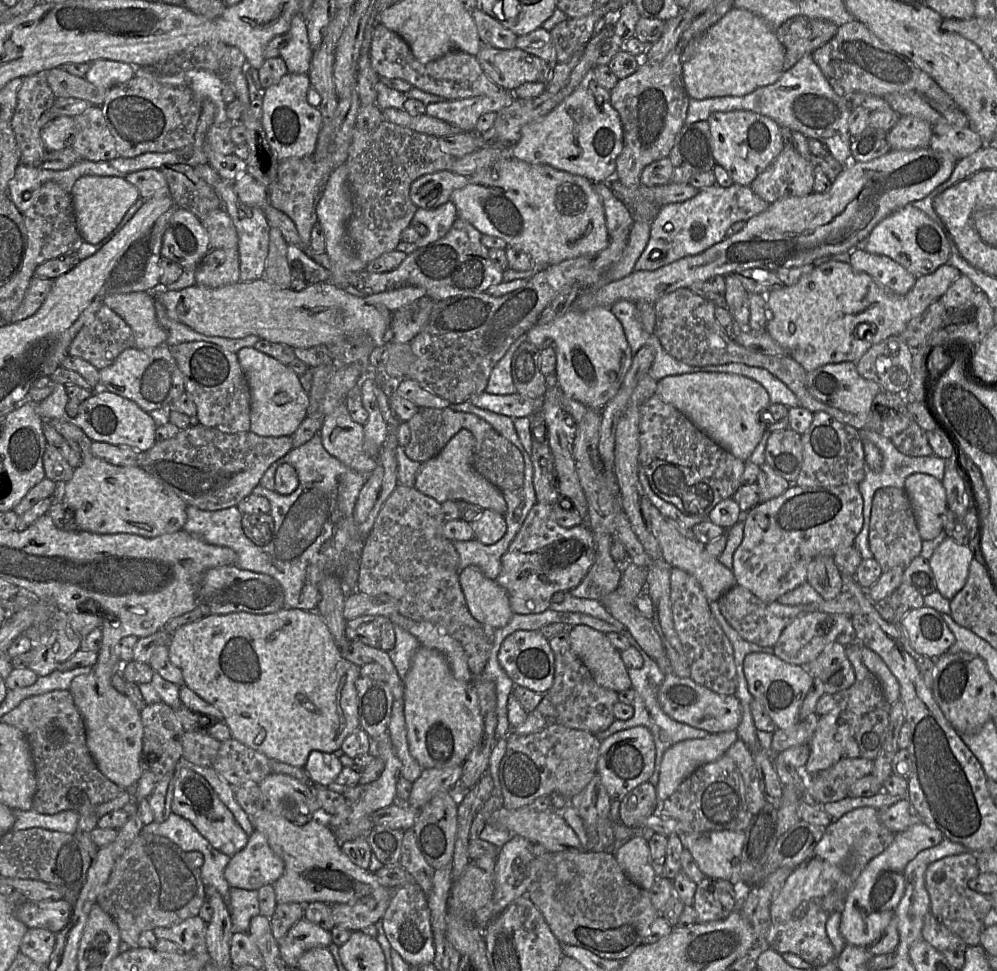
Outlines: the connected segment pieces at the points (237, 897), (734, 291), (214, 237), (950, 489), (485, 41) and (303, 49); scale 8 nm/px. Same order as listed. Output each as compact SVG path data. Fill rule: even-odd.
M230 887L229 909L233 932L248 933L251 919L260 914L258 891Z
M734 273L725 276L724 298L735 323L743 332L750 332L749 293Z
M212 212L201 220L206 228L212 249L238 247L238 234L231 217L226 212Z
M954 455L945 461L945 472L941 482L946 491L948 509L964 517L971 507L964 472Z
M478 7L472 11L472 16L482 46L498 49L512 49L516 47L517 35L505 28L498 20L492 18Z
M295 15L286 34L287 44L280 52L288 73L309 74L313 51L308 39L305 17Z

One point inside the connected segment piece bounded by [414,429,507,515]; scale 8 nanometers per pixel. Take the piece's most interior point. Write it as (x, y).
(450, 475)

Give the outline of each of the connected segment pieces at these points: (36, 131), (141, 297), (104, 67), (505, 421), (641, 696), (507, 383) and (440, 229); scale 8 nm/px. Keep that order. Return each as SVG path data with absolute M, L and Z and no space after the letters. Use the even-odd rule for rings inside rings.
M40 72L23 78L10 128L20 150L20 164L39 167L47 154L38 120L53 105L56 97Z
M132 292L109 295L104 299L104 305L131 327L135 347L142 350L166 345L168 335L157 320L155 301L152 292Z
M96 60L84 78L97 87L109 89L133 78L136 68L141 67L114 60Z
M470 401L462 403L450 403L449 407L454 411L472 413L489 423L498 433L512 442L520 451L526 452L514 426L513 418L498 414L483 408L479 408Z
M627 630L622 631L621 633L625 634L629 638L631 645L636 647L640 651L644 660L643 666L640 669L628 668L628 674L632 683L631 687L635 690L635 699L632 703L632 706L634 708L634 715L628 720L616 719L607 730L595 735L599 740L604 741L612 734L621 730L637 726L644 726L648 728L654 738L654 744L656 749L654 771L656 771L657 767L661 765L664 753L669 748L671 748L678 742L684 740L706 738L710 733L706 730L697 729L688 724L675 721L663 711L659 704L657 694L658 689L666 676L665 673L661 670L658 663L654 659L652 659L641 647L638 646L635 639L630 635Z
M524 333L509 347L505 355L493 367L485 392L491 394L513 394L516 388L512 379L512 358L518 347L527 340Z
M450 200L433 210L418 208L412 222L424 224L428 228L427 235L420 237L415 243L400 241L396 249L409 255L416 249L437 241L450 231L457 217L456 207Z

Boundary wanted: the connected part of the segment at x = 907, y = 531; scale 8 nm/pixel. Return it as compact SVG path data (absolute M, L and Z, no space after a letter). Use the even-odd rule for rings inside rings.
M891 486L878 489L872 500L869 547L883 572L898 566L906 568L914 558L920 555L922 541L914 511L905 490Z

